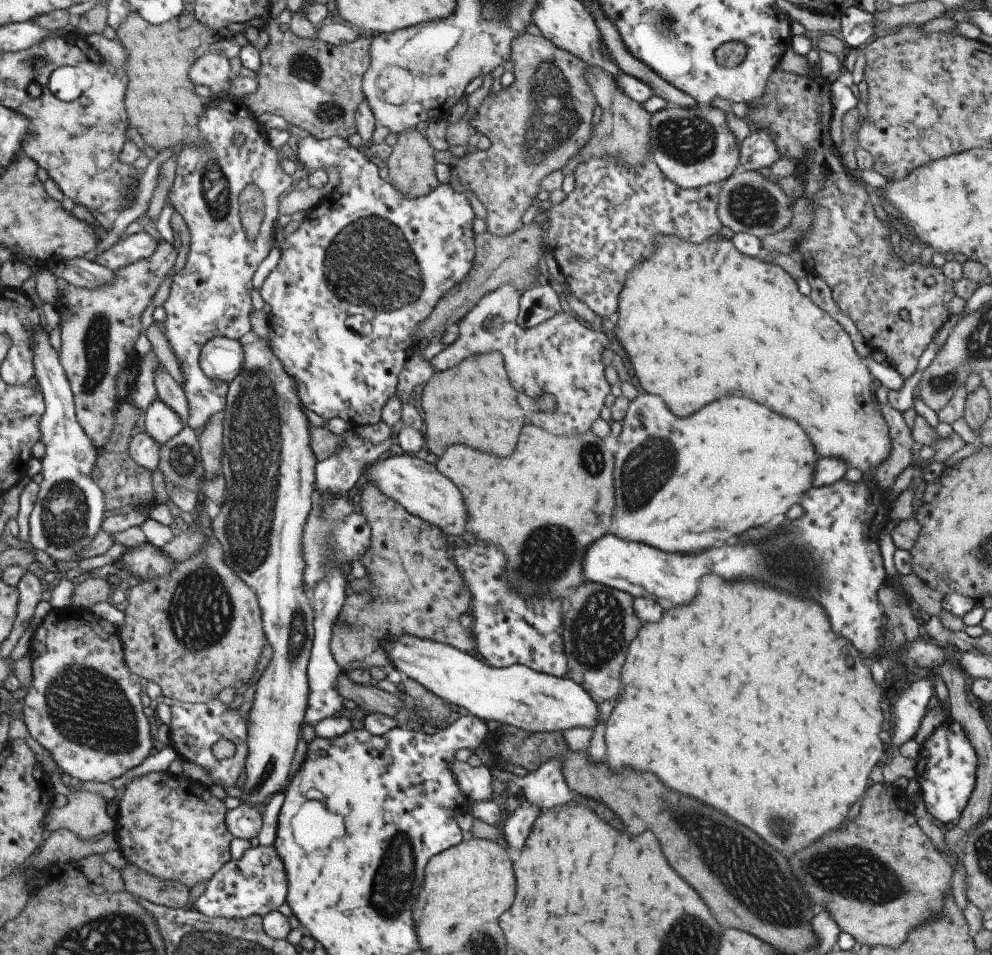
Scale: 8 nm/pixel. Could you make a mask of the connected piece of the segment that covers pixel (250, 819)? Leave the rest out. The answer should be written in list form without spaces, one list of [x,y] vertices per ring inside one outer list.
[[[241,803],[224,814],[225,828],[235,838],[250,840],[257,836],[261,826],[261,807]]]

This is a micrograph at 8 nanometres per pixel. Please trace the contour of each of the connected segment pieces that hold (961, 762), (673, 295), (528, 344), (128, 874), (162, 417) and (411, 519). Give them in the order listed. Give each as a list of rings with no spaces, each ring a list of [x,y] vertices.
[[[951,718],[944,720],[920,744],[913,761],[913,778],[919,785],[927,813],[940,826],[954,824],[967,804],[974,787],[976,754],[963,729]]]
[[[655,235],[652,242],[654,251],[634,264],[633,268],[625,275],[623,286],[617,295],[616,312],[612,317],[614,337],[627,354],[627,360],[633,368],[633,374],[637,378],[639,386],[649,394],[653,390],[653,394],[657,394],[665,402],[669,412],[675,416],[689,416],[689,414],[697,412],[701,406],[705,406],[711,400],[717,400],[721,396],[747,396],[755,402],[765,404],[773,412],[793,418],[807,432],[807,436],[809,436],[811,444],[815,446],[815,452],[819,452],[819,456],[839,456],[839,459],[846,462],[848,468],[859,468],[862,474],[865,470],[874,470],[889,454],[891,441],[887,425],[880,414],[880,408],[874,395],[875,386],[871,373],[865,362],[853,349],[845,330],[835,320],[829,318],[825,311],[819,310],[819,307],[811,302],[808,296],[799,293],[794,279],[779,265],[759,261],[755,257],[749,258],[749,256],[737,252],[730,239],[715,236],[700,243],[692,243],[681,240],[675,235]]]
[[[501,285],[482,296],[474,307],[455,325],[455,342],[443,348],[437,356],[428,360],[433,370],[445,370],[465,356],[499,351],[504,360],[504,369],[511,386],[517,392],[530,397],[543,393],[552,394],[556,408],[551,413],[537,413],[531,416],[531,424],[553,432],[553,436],[573,436],[590,430],[593,421],[609,394],[610,385],[603,377],[604,365],[600,354],[608,348],[605,334],[586,328],[569,313],[559,311],[555,316],[531,328],[521,328],[517,323],[517,289]]]
[[[137,868],[137,872],[135,870],[123,870],[120,875],[124,882],[124,890],[130,892],[134,897],[170,909],[191,910],[190,888],[180,882],[161,880],[143,872],[140,868]]]
[[[157,398],[146,408],[144,418],[145,434],[158,446],[173,438],[184,427],[178,415]]]
[[[371,481],[359,494],[357,511],[366,518],[370,526],[370,548],[359,562],[367,571],[365,576],[369,578],[372,588],[367,592],[346,597],[331,627],[328,647],[340,670],[348,672],[353,669],[369,670],[373,667],[392,669],[393,666],[380,644],[383,639],[403,633],[437,641],[467,653],[473,648],[474,640],[468,630],[461,627],[459,616],[463,612],[468,613],[470,592],[452,560],[448,558],[451,539],[436,526],[407,512],[396,500],[387,498]]]

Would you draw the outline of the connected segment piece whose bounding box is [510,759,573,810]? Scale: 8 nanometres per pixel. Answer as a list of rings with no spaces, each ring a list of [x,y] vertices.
[[[548,759],[538,770],[523,777],[511,775],[510,781],[521,789],[525,803],[537,809],[554,808],[573,800],[573,793],[565,785],[560,763]]]

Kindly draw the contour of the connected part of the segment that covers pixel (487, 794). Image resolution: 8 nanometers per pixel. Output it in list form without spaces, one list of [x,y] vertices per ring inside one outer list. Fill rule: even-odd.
[[[453,759],[448,768],[456,779],[460,793],[469,801],[488,801],[495,797],[491,789],[491,781],[495,775],[492,769],[483,764],[472,768],[465,761],[457,759]]]

